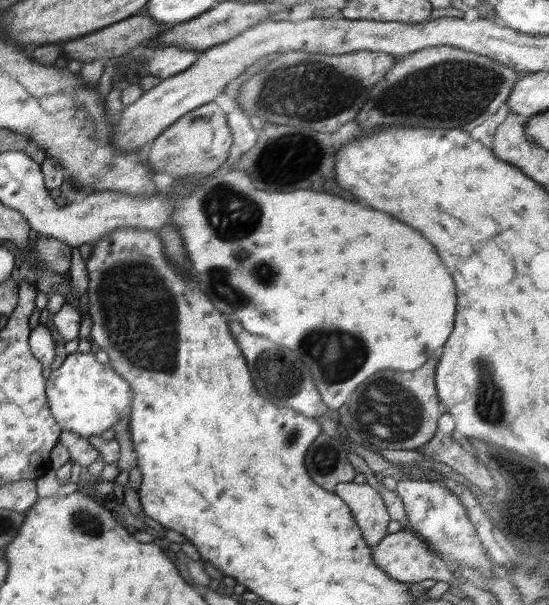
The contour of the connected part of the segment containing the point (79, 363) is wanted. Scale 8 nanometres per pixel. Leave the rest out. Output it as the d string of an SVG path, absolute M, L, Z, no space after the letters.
M77 351L67 354L59 368L48 372L49 412L56 417L62 429L75 432L84 438L99 436L109 428L114 429L133 400L129 383L111 365L98 362L91 352Z

